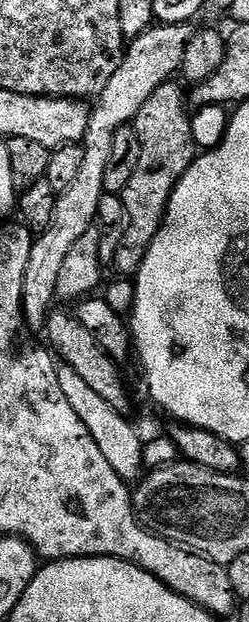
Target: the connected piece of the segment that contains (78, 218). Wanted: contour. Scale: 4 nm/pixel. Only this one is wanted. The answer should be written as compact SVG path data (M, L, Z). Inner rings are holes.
M154 24L150 26L147 32L143 32L138 38L132 39L126 45L119 68L115 68L115 76L111 76L111 80L107 80L107 88L103 88L103 92L97 95L92 103L85 137L80 143L83 148L83 164L75 175L75 181L62 194L57 195L55 213L51 216L51 224L48 230L40 231L36 235L31 248L31 260L27 260L27 273L23 276L21 312L24 325L28 329L30 326L31 329L38 330L38 332L44 331L45 323L49 321L49 315L54 309L53 302L58 301L59 271L63 269L63 260L71 253L72 246L83 237L83 232L90 230L97 222L99 200L106 194L103 176L107 176L107 160L111 157L111 143L115 140L115 132L119 132L119 128L130 125L133 119L136 118L139 108L143 108L143 104L147 104L147 100L151 100L155 88L159 88L164 82L170 81L180 71L183 64L183 52L187 50L187 40L191 40L193 32L194 27L189 24L179 26Z

